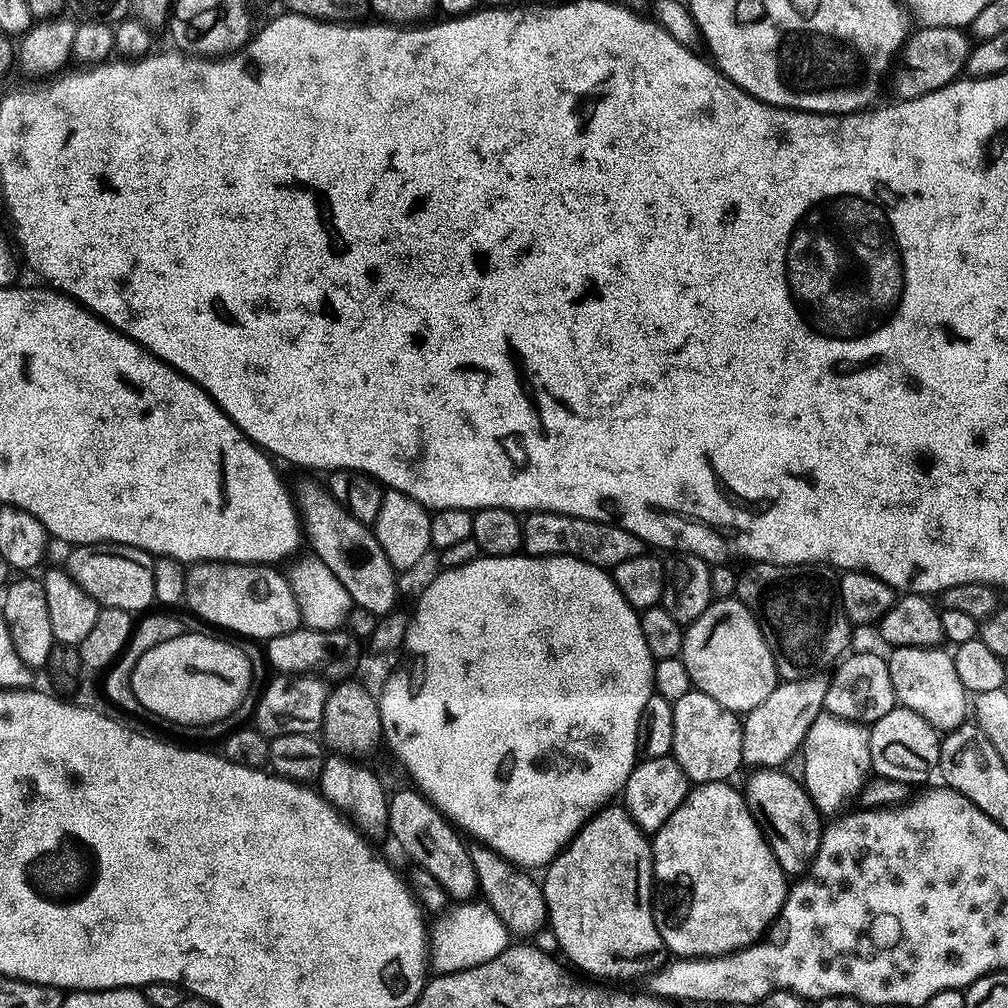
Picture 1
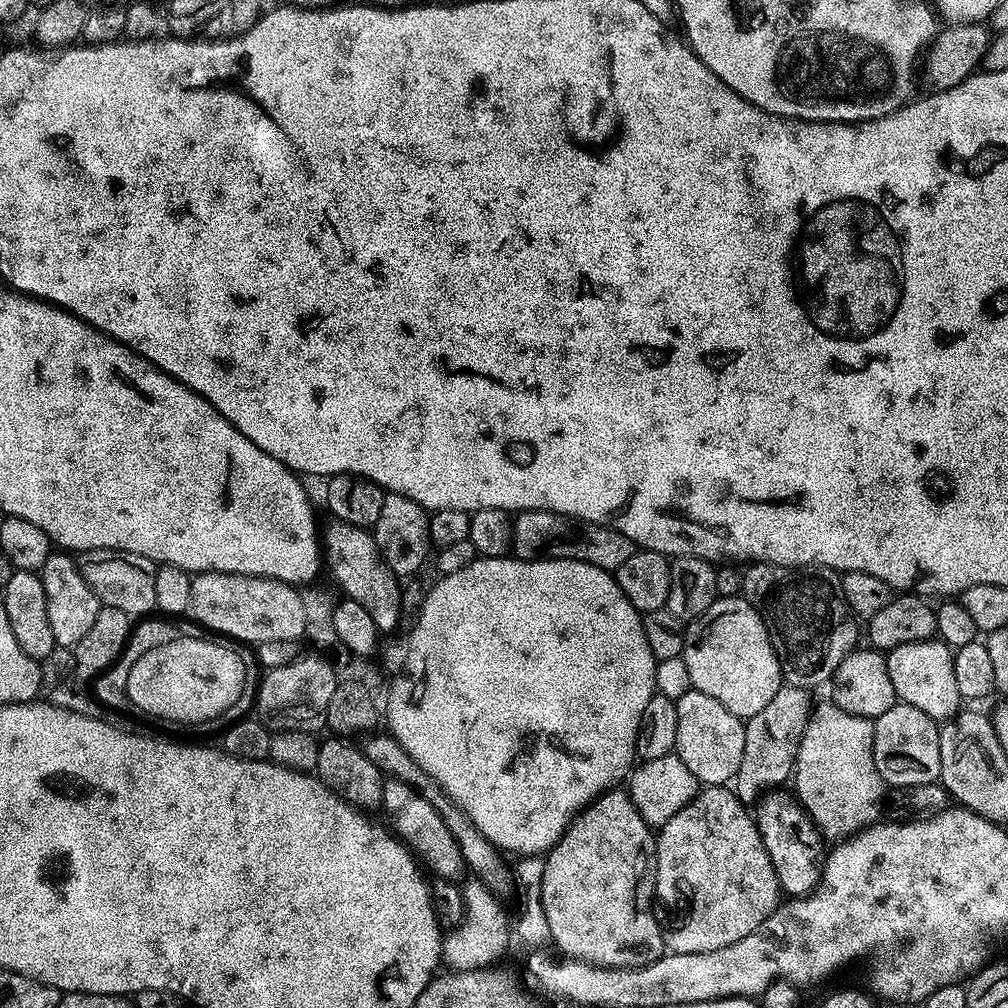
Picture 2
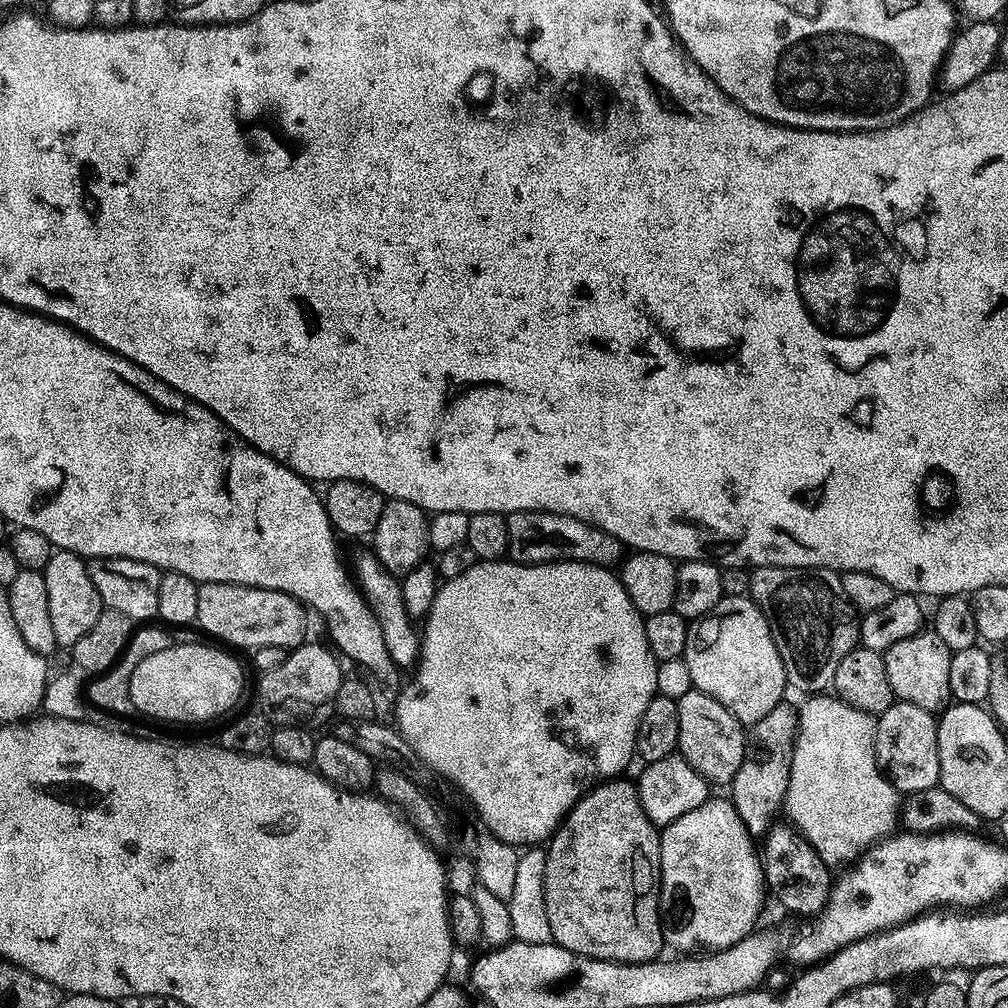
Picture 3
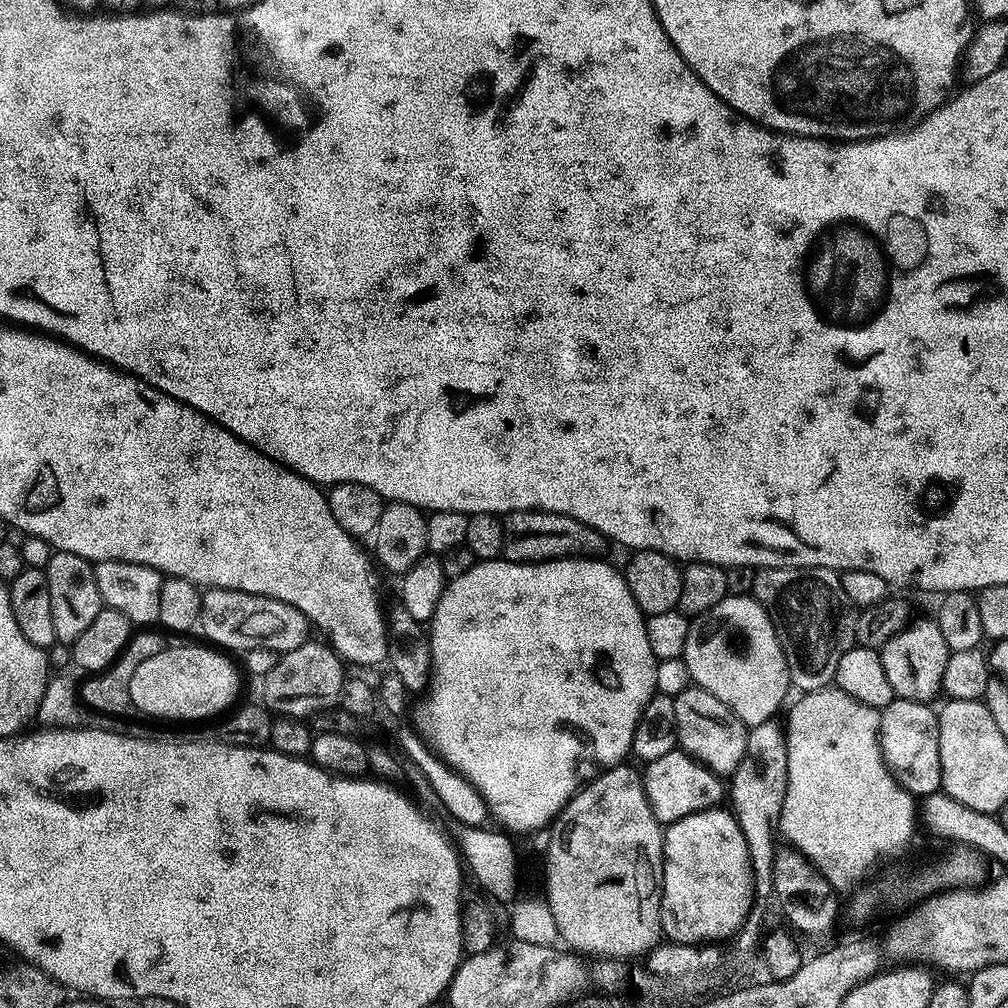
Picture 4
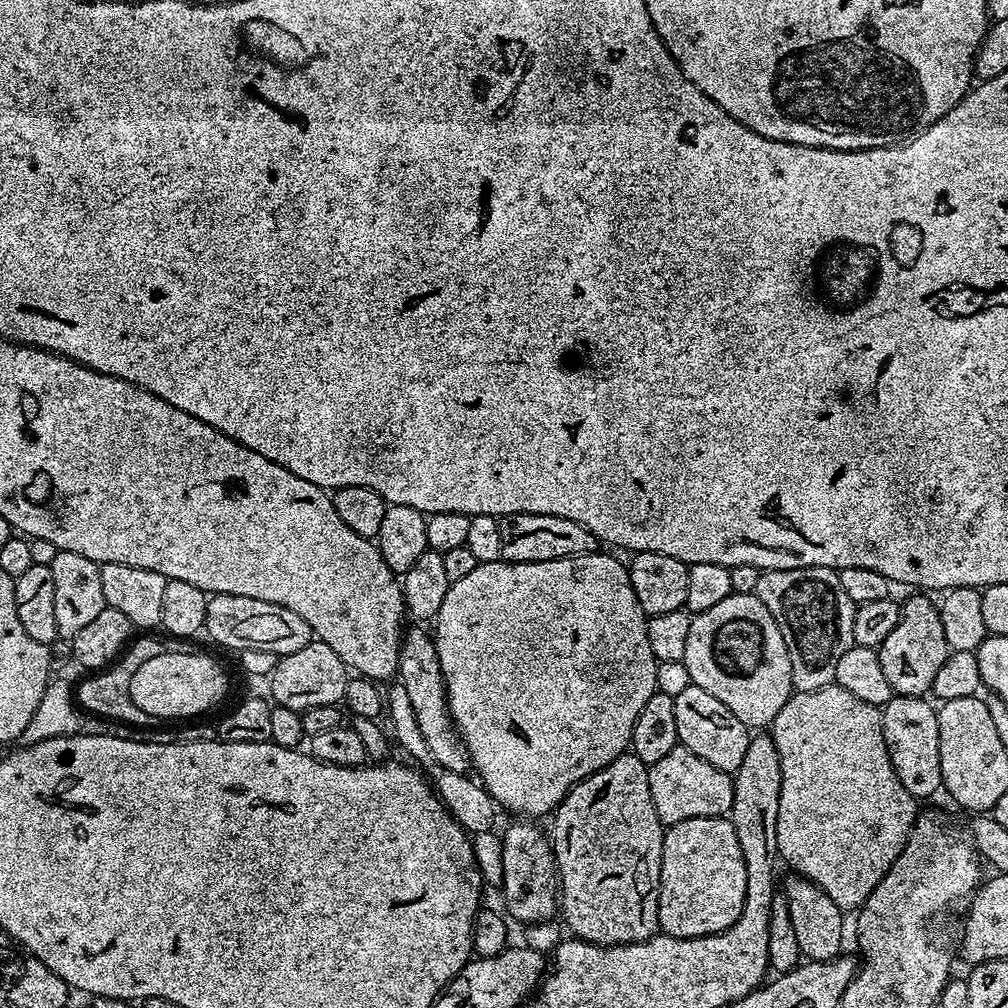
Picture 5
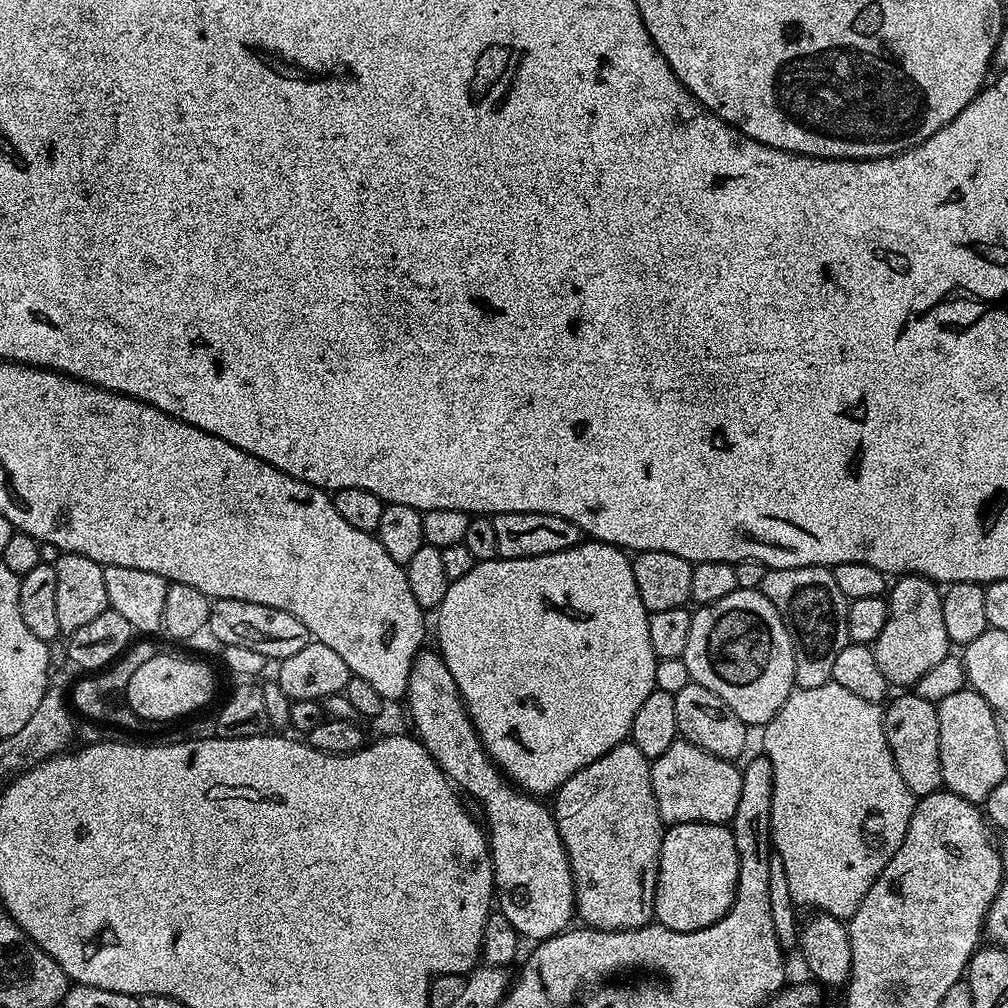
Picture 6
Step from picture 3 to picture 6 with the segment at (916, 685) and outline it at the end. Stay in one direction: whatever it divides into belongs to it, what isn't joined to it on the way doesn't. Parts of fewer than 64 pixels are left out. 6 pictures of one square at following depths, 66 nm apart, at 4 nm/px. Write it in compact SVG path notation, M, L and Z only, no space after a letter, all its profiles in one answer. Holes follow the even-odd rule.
M911 574L899 577L886 596L888 620L878 634L874 651L876 661L889 685L914 686L942 658L950 654L946 625L942 623L942 592L933 581Z

